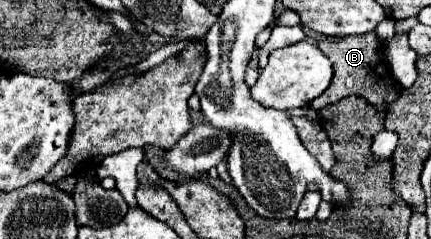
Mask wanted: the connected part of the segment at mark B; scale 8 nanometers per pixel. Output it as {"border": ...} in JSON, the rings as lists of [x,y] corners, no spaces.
{"border":[[[367,31],[363,35],[349,35],[341,37],[341,41],[329,41],[329,39],[319,39],[317,41],[319,49],[333,61],[335,75],[331,79],[331,85],[321,93],[317,99],[311,101],[311,107],[321,109],[331,103],[337,103],[343,97],[349,95],[359,95],[359,97],[369,97],[369,103],[375,105],[381,111],[387,111],[389,105],[399,97],[401,87],[389,73],[389,65],[385,59],[385,53],[381,51],[385,45],[377,39],[377,31]]]}

